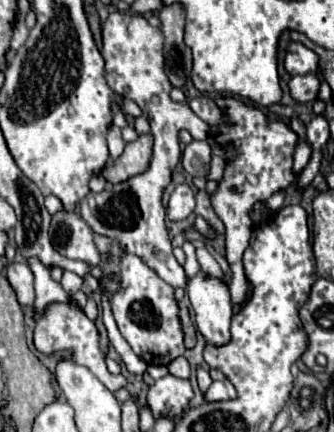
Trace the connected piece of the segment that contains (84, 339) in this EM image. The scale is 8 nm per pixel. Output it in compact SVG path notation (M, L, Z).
M54 303L48 307L46 315L36 323L34 345L42 353L68 353L78 365L88 367L104 383L104 387L112 393L128 385L124 375L110 375L108 373L104 357L102 357L100 347L98 347L98 331L96 331L94 323L80 309L76 309L72 303L62 303L62 305Z

